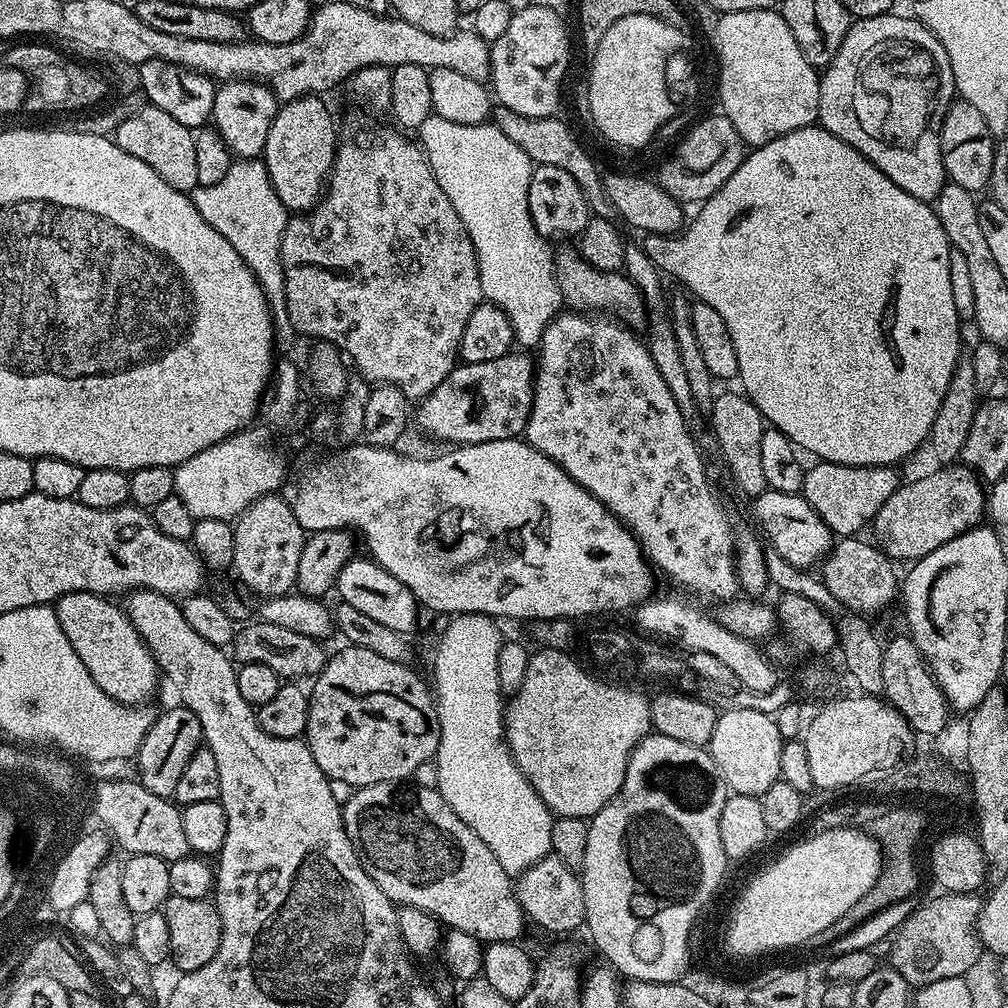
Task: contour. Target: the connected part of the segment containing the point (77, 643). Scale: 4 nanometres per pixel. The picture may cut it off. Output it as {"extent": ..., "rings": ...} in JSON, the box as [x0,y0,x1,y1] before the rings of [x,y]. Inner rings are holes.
{"extent":[54,592,162,706],"rings":[[[71,592],[55,601],[54,607],[62,634],[70,638],[74,654],[82,658],[82,666],[86,666],[97,686],[118,702],[140,706],[155,694],[156,683],[161,683],[162,673],[152,651],[138,630],[134,630],[127,611],[110,601],[108,596],[97,596],[95,592]]]}

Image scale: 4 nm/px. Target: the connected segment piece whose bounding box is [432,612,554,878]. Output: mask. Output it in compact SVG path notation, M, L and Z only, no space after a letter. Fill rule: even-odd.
M461 612L453 615L449 620L452 621L445 626L444 633L440 636L440 645L436 648L436 661L432 664L432 676L436 679L436 688L434 684L436 713L440 719L440 745L434 757L436 769L438 770L436 788L442 794L442 798L446 798L450 810L454 810L454 814L458 814L458 818L462 818L466 822L466 826L470 826L470 830L474 830L474 834L478 834L478 838L482 838L482 842L486 842L486 846L490 846L490 850L494 850L494 858L498 858L498 863L502 866L502 870L506 870L508 876L516 878L519 877L521 872L526 871L530 866L534 866L544 856L552 852L550 834L552 833L554 813L544 805L542 798L534 790L534 786L530 786L530 782L522 774L520 767L514 762L512 752L508 749L508 741L504 739L506 700L498 686L498 650L502 643L500 628L496 625L499 623L491 616L483 616L481 612Z

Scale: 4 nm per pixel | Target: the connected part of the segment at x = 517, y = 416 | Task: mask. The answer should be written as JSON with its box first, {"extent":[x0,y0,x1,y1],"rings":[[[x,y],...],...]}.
{"extent":[414,350,533,446],"rings":[[[520,350],[494,358],[494,362],[457,363],[432,393],[415,405],[414,424],[436,440],[449,440],[452,446],[523,437],[532,409],[533,379],[533,357]]]}

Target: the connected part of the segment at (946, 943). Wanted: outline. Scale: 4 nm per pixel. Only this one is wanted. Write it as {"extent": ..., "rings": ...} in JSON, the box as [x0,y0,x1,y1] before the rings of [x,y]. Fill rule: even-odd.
{"extent":[890,892,982,986],"rings":[[[944,892],[933,900],[928,900],[914,910],[898,931],[895,933],[892,944],[892,960],[890,967],[893,968],[906,980],[910,986],[929,984],[938,978],[954,978],[964,976],[976,964],[976,959],[982,953],[982,945],[976,931],[976,922],[980,918],[982,907],[981,897],[976,897],[972,892]]]}

